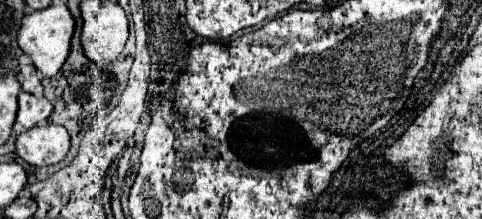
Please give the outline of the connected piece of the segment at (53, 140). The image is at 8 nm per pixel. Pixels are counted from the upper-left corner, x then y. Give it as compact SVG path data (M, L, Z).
M36 125L16 139L16 153L30 165L60 163L70 149L70 135L62 125Z

